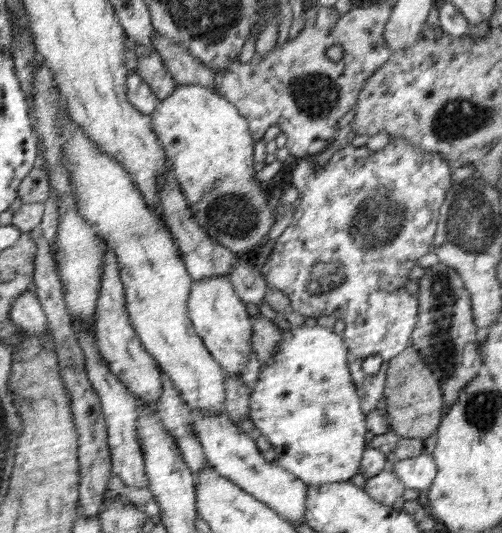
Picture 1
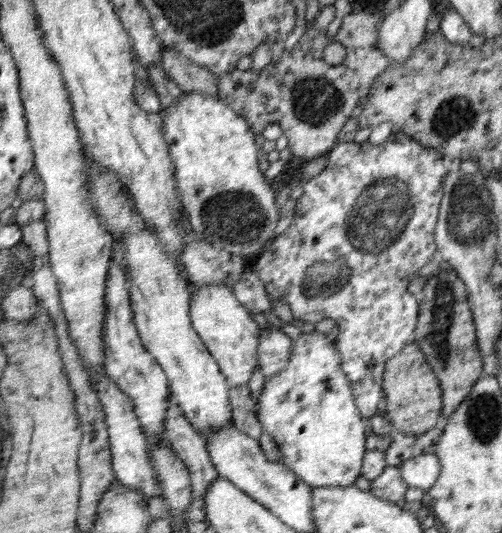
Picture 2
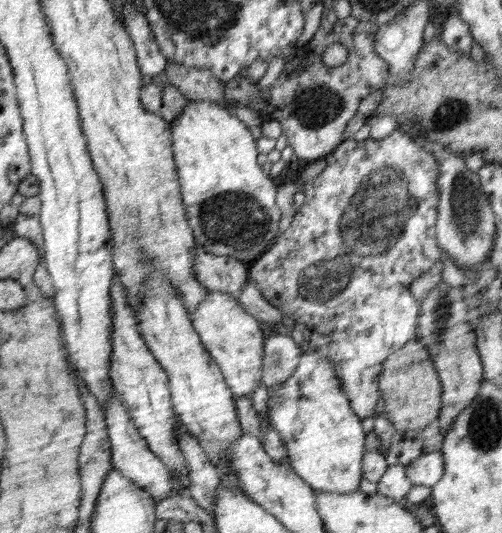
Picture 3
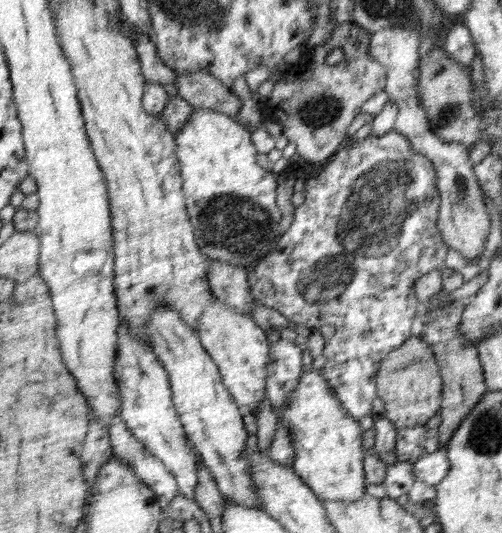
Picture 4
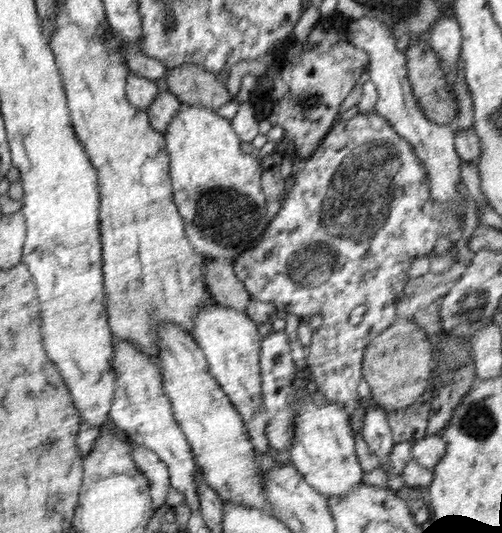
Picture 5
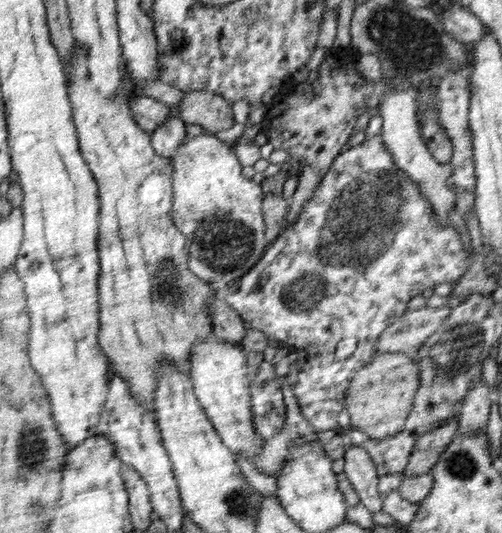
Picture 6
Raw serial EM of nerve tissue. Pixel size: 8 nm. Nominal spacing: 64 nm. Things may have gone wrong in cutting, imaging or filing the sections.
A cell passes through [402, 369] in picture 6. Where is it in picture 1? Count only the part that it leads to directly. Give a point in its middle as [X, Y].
[415, 401]

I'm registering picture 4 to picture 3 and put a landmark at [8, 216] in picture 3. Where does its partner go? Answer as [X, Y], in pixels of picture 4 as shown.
[8, 216]

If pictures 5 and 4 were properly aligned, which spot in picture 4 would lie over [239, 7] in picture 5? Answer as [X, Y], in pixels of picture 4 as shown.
[257, 20]

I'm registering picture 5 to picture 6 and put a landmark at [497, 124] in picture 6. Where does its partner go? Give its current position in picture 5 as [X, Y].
[492, 83]

